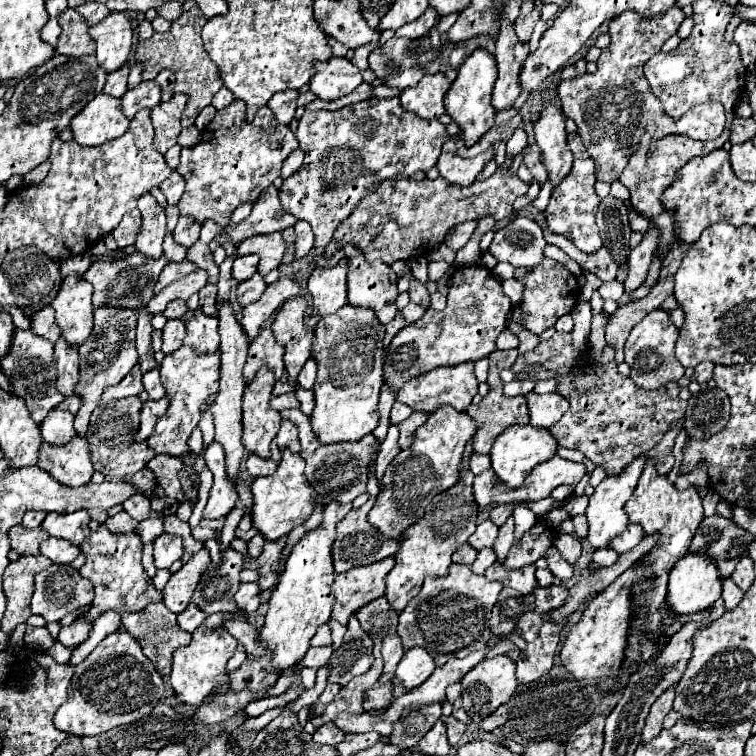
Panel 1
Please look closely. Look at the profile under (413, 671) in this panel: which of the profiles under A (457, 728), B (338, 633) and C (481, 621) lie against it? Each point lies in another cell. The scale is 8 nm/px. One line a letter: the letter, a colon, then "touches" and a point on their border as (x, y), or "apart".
A: apart
B: apart
C: touches (424, 650)

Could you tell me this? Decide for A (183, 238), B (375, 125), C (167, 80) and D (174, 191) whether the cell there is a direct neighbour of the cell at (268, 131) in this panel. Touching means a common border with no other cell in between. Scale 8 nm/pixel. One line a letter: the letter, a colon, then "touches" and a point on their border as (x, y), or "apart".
A: touches (192, 218)
B: touches (296, 139)
C: apart
D: touches (182, 177)

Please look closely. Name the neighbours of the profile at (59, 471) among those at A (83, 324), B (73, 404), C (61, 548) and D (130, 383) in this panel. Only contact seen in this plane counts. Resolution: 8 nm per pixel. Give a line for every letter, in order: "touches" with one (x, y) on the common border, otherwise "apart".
A: apart
B: apart
C: apart
D: apart

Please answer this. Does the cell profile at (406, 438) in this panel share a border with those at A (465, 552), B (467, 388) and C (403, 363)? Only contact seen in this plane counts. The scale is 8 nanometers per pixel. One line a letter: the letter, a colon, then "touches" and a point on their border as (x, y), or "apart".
A: apart
B: touches (421, 410)
C: apart

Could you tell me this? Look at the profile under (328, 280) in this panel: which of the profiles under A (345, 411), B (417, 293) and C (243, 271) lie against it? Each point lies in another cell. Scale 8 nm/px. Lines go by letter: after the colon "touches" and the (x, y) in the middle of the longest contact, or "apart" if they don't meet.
A: touches (334, 312)
B: apart
C: apart

